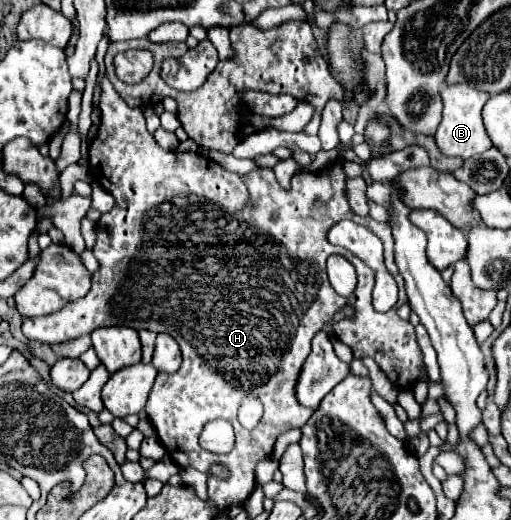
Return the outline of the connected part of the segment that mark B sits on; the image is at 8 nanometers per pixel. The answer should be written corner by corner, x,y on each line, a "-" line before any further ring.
443,84
441,100
443,100
443,120
437,128
435,140
445,156
459,156
463,160
469,160
477,154
483,154
485,150
489,150
493,146
491,138
485,132
483,120
481,120
481,110
483,110
485,102
489,100
487,92
475,90
467,84
453,84
453,86

